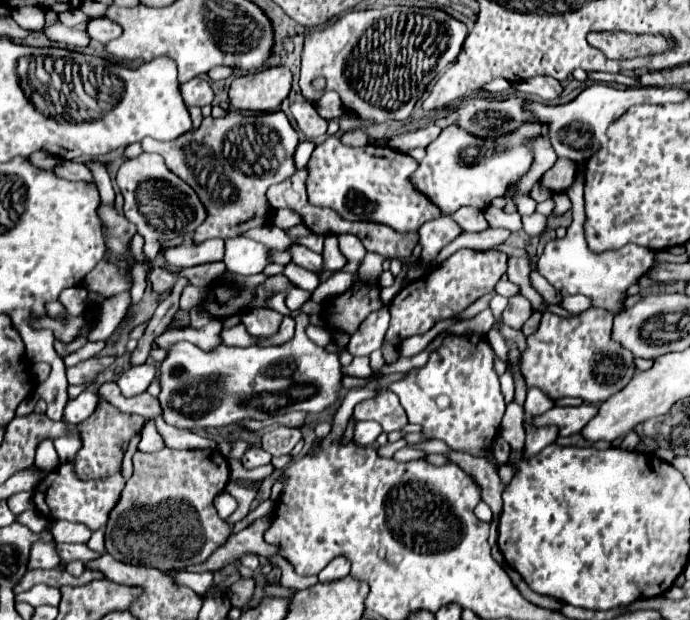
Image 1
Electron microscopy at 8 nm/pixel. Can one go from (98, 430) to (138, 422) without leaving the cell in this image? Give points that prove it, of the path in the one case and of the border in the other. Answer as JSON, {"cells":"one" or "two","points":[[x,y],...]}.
{"cells":"one","points":[[118,426]]}

